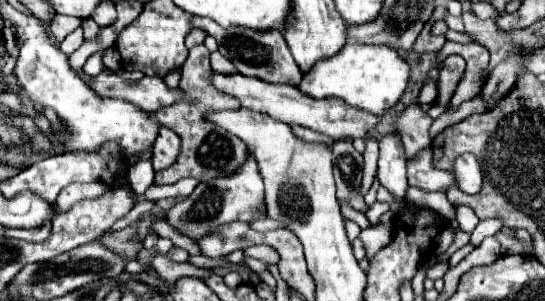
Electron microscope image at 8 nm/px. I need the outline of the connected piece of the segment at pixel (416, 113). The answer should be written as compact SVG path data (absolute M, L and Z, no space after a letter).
M410 105L402 117L398 119L396 131L402 133L402 143L404 143L404 153L406 159L416 157L416 153L424 147L430 147L432 139L430 139L430 129L432 125L432 117L424 111L420 111L418 105Z

